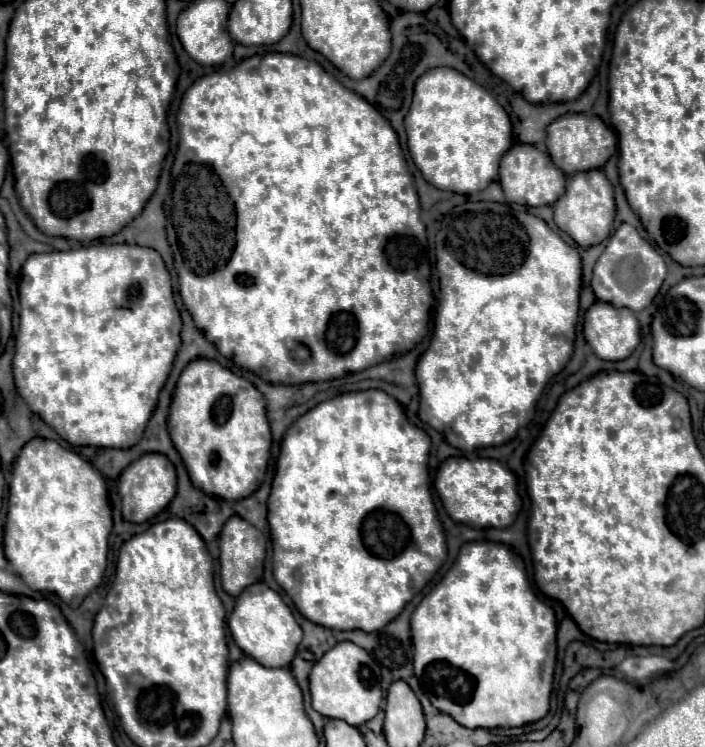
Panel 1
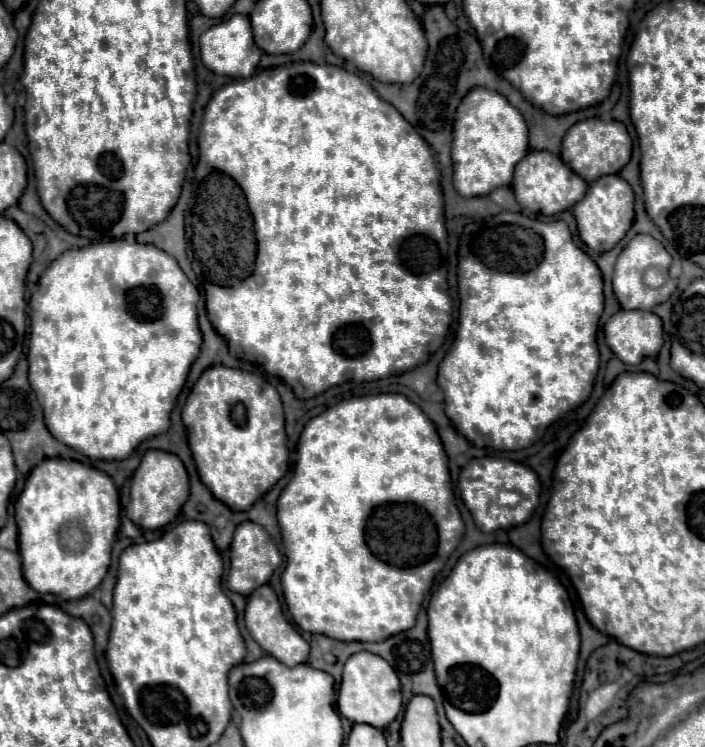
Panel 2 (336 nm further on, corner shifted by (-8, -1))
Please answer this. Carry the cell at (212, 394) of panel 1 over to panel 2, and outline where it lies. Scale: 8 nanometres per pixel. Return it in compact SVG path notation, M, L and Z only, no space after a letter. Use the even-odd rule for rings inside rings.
M224 365L208 367L182 409L200 481L232 511L246 511L288 471L284 409L278 391L262 375Z

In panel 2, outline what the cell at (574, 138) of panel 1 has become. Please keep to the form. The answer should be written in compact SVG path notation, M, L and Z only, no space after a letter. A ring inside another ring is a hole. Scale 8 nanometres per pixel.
M598 117L578 121L568 129L562 141L562 161L576 171L584 181L594 181L600 175L612 175L620 173L624 165L632 157L632 139L620 121L602 121Z

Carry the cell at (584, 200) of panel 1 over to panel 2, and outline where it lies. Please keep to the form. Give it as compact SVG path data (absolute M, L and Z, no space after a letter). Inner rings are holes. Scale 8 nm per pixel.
M604 175L596 179L590 187L586 197L574 205L574 217L578 223L578 233L580 239L598 253L606 253L624 239L628 229L632 227L634 221L634 191L632 187L620 177L620 175Z

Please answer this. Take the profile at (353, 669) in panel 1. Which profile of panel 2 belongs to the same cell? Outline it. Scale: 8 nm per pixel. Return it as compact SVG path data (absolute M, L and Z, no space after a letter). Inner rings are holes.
M370 651L354 653L346 665L344 675L338 691L338 711L350 719L352 723L368 723L378 729L386 729L402 709L402 695L400 695L400 681L396 671Z

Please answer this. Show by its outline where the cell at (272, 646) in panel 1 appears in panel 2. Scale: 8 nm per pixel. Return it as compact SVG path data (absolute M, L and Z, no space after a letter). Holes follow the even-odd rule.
M262 585L258 587L250 597L248 597L248 605L246 605L246 613L244 613L244 621L246 627L250 631L250 635L254 637L254 641L260 643L260 647L270 653L272 657L280 659L280 663L288 665L288 667L296 667L300 663L308 661L308 643L302 639L302 635L286 621L282 605L278 601L278 595L272 591L270 585Z

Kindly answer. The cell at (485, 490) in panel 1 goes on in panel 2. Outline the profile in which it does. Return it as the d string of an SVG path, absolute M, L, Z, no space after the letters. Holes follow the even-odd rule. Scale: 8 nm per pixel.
M482 457L472 459L458 477L458 487L466 507L470 509L476 527L484 533L502 529L502 527L516 527L530 519L532 511L540 501L540 481L538 475L522 463Z

